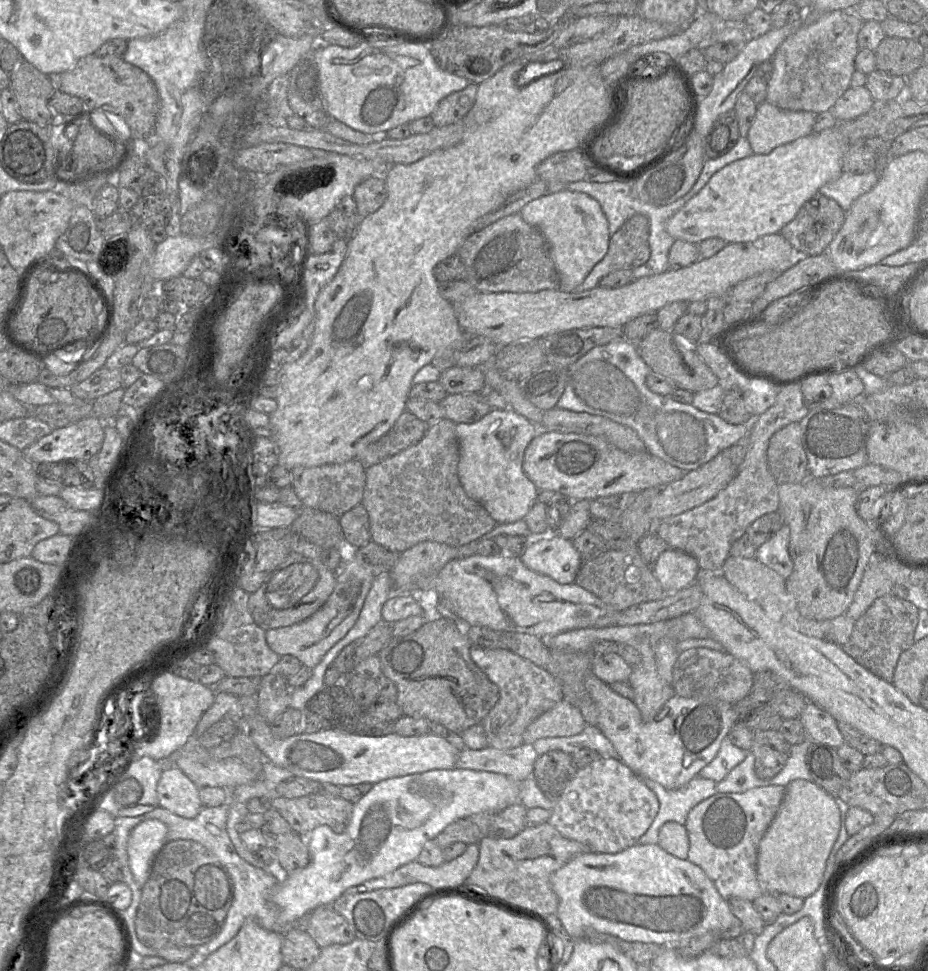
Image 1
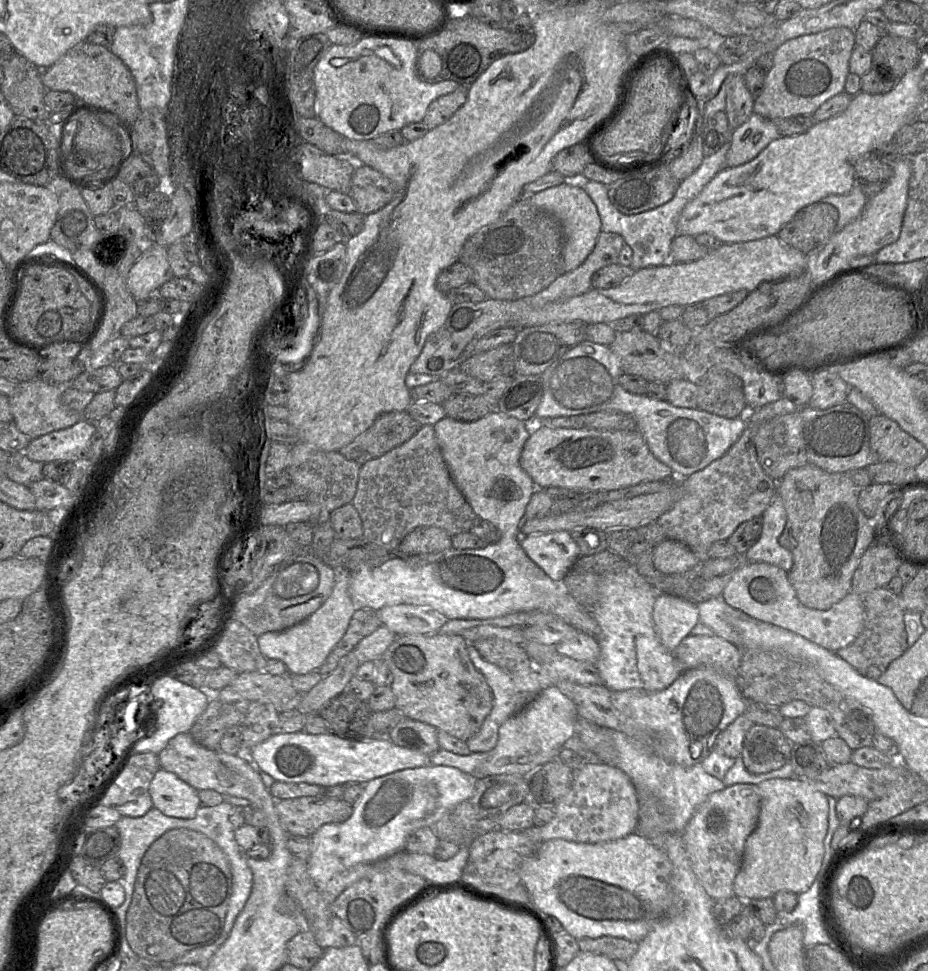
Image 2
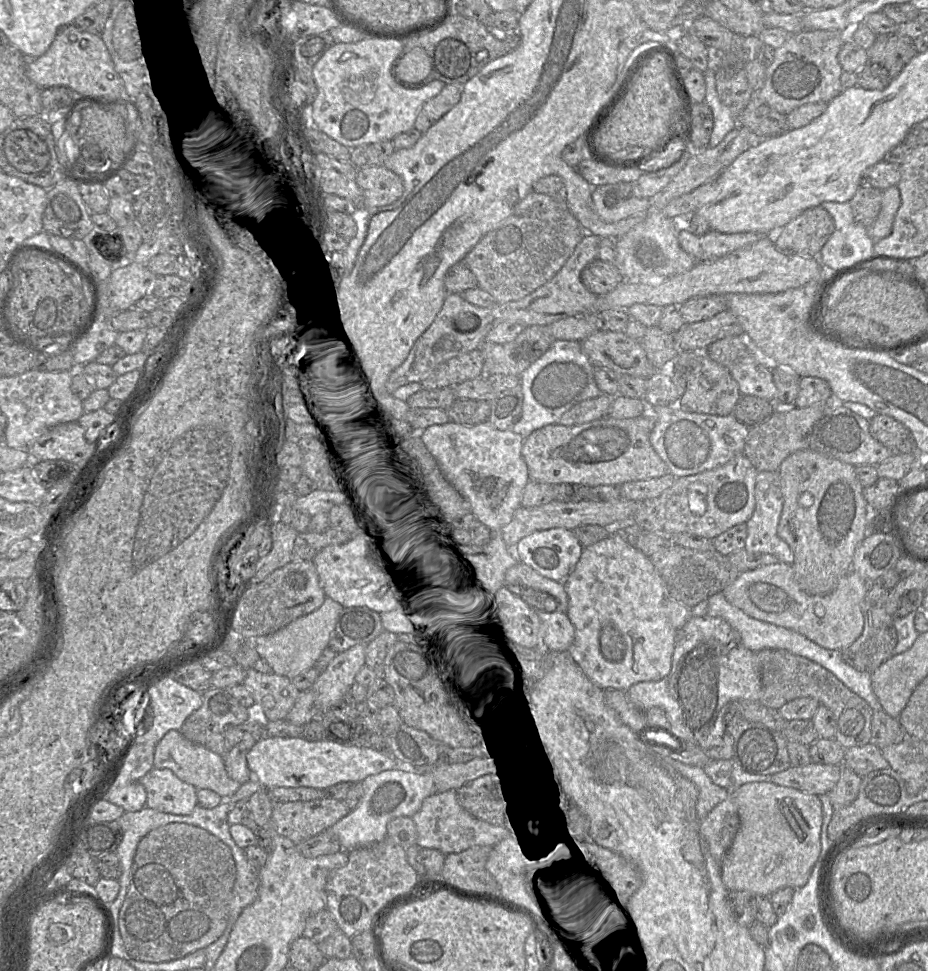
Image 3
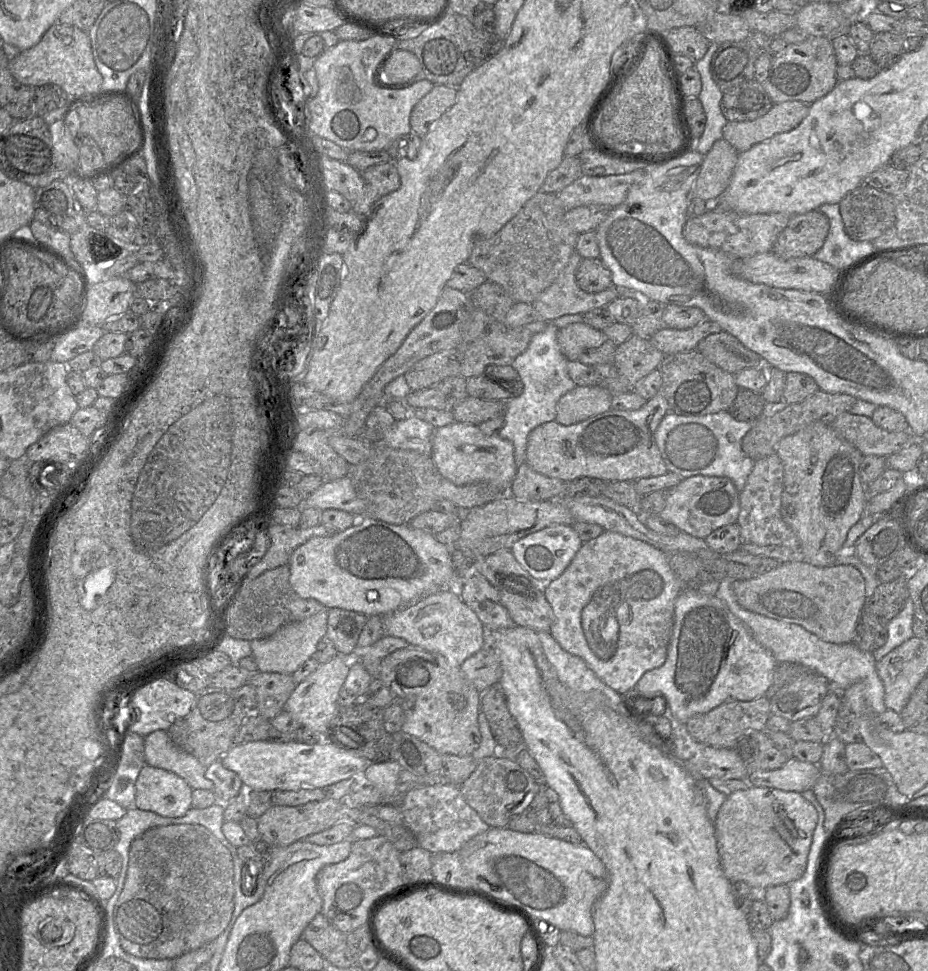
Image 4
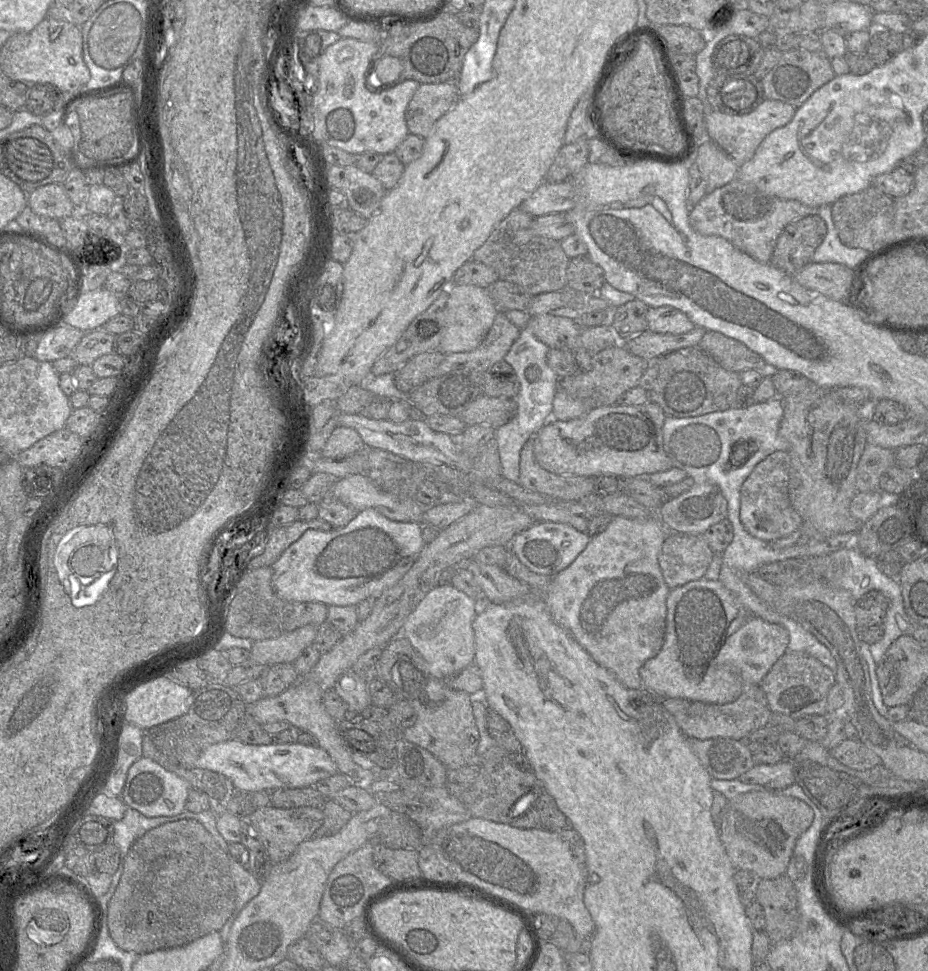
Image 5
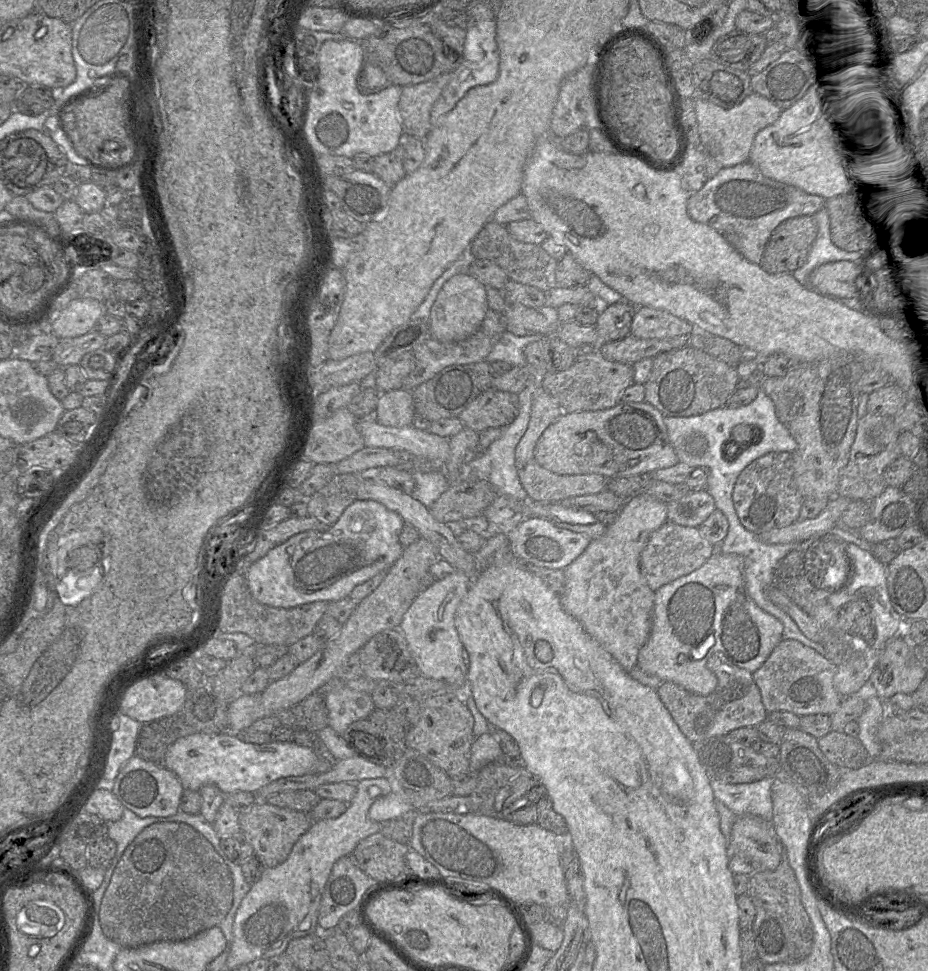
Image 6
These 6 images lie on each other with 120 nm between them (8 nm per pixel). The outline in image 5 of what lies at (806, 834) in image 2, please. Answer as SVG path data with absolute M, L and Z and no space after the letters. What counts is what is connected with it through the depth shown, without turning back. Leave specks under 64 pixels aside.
M764 789L728 800L718 824L719 837L735 870L752 872L757 879L786 873L797 839L812 824L813 810L802 800Z

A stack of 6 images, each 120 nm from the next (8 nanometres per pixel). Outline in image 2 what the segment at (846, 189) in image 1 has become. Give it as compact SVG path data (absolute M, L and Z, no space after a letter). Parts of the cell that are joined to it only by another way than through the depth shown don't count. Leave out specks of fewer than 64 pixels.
M856 183L851 191L845 195L829 195L821 199L820 202L830 204L838 210L836 232L856 220L865 207L868 199L862 184L868 183Z

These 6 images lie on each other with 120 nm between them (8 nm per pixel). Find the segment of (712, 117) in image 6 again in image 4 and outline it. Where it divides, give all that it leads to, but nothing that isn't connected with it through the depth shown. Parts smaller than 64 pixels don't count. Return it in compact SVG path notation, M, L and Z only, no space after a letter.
M785 101L774 104L765 115L751 121L728 121L722 130L722 138L738 153L797 127L807 116L809 105L801 101Z

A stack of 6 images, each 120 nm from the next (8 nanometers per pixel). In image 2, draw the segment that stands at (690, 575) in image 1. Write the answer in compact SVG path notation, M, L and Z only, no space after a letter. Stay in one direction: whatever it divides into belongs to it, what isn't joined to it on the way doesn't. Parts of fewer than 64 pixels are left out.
M668 538L653 548L654 566L664 574L686 572L699 561L700 559L686 545Z

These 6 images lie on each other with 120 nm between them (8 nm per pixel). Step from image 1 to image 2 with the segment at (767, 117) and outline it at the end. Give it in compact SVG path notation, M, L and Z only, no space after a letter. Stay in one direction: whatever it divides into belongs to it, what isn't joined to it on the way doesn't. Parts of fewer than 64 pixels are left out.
M752 113L739 127L734 129L729 141L730 147L726 157L726 167L735 167L754 159L771 141L781 137L774 121L759 114Z

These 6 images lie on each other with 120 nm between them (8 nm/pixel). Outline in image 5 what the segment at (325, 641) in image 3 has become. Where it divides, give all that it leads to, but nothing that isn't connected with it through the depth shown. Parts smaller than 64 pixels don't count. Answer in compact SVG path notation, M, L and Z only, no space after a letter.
M306 625L278 637L254 641L251 660L264 666L293 663L314 642L318 626Z

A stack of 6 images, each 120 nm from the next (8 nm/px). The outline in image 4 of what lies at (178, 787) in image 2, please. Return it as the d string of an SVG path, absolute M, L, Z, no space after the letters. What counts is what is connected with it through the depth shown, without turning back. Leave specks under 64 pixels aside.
M145 765L135 783L135 807L163 817L182 817L192 808L192 791L176 774Z

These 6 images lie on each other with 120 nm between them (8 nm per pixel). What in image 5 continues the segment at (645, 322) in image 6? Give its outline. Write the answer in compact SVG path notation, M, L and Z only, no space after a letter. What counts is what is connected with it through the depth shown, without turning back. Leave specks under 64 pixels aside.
M649 307L646 314L647 330L665 334L685 334L696 325L682 311L670 307Z

